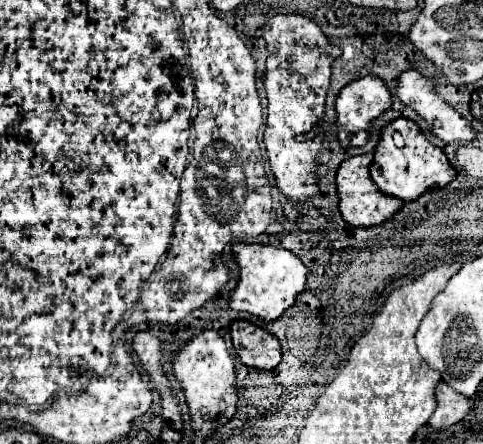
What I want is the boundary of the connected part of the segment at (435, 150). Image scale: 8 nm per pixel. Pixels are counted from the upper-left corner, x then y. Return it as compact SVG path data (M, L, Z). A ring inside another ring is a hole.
M399 119L397 121L397 131L403 135L403 139L407 143L403 149L395 147L393 131L395 131L393 125L385 127L381 141L375 149L375 161L371 165L371 179L377 183L377 187L383 193L387 193L391 197L399 197L403 201L415 201L417 197L421 197L429 189L443 189L447 183L453 181L457 171L451 167L447 155L443 153L441 147L435 147L421 133L421 129L415 121L411 121L411 119Z

